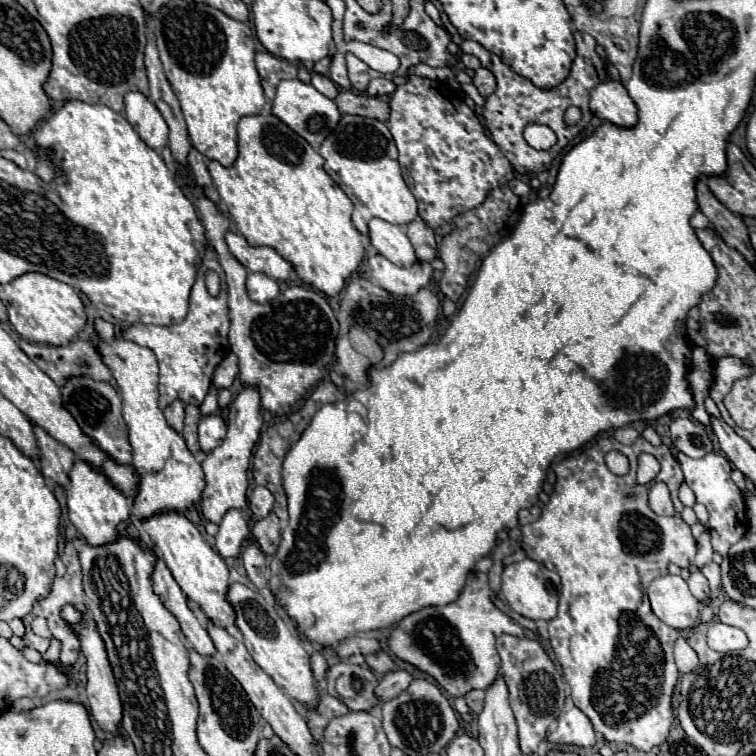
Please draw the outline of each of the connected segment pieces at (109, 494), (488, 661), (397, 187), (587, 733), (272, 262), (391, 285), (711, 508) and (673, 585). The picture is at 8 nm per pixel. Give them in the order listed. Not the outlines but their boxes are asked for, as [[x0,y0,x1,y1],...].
[[67,460,131,546],[387,572,523,696],[319,116,417,234],[547,708,595,746],[225,232,293,280],[369,252,433,296],[677,454,747,552],[647,576,701,630]]

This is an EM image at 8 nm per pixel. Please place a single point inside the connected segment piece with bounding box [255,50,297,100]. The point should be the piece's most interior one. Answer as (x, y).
(272, 70)

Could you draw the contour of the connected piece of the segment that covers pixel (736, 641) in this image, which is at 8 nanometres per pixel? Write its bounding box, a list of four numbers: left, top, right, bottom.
[707,620,747,654]

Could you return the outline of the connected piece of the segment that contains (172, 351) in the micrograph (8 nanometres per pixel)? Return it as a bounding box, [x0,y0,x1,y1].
[119,248,229,410]

